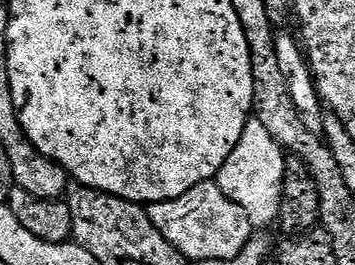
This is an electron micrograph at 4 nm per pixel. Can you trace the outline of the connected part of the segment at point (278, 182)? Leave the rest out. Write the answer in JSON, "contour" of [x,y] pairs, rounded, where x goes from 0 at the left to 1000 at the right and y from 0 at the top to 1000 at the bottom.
{"contour":[[[704,445],[639,611],[611,645],[606,687],[656,766],[673,774],[710,853],[752,853],[789,819],[792,740],[803,721],[806,577],[721,445]]]}

